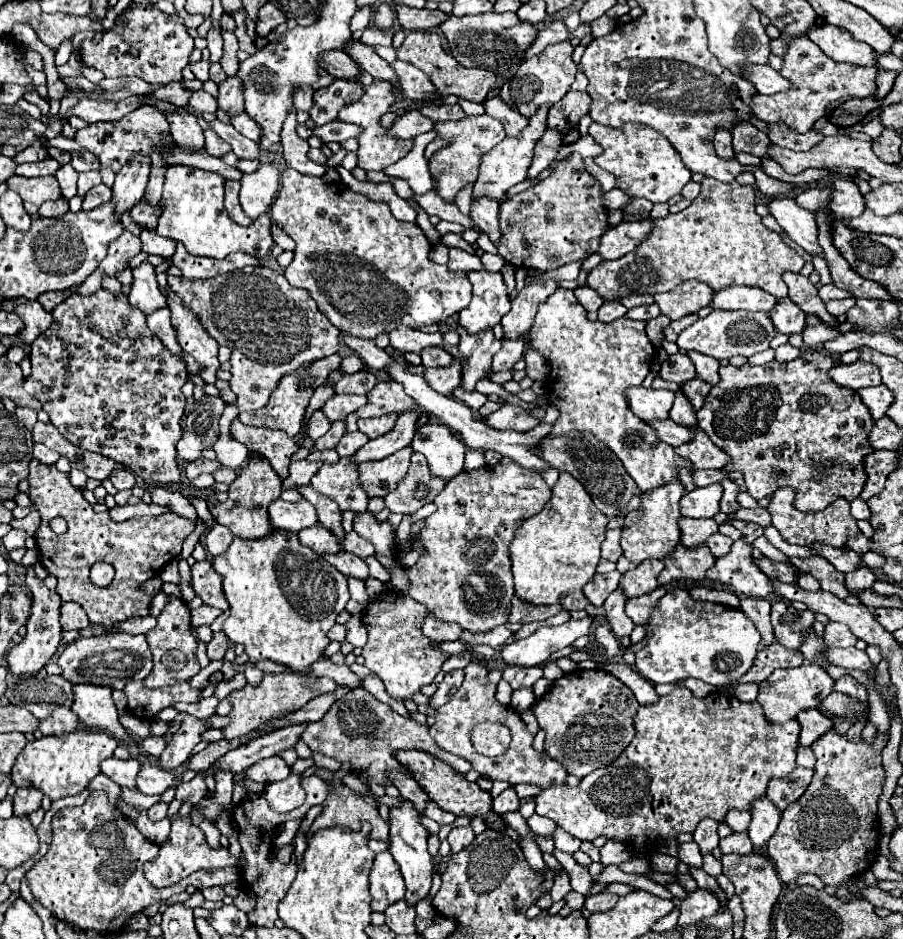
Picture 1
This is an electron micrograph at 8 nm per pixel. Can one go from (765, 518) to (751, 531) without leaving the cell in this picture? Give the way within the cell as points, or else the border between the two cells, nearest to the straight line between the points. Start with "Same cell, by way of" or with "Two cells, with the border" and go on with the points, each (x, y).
Two cells, with the border (732, 517), (735, 519), (740, 519), (741, 521), (757, 523), (757, 525), (760, 525), (764, 529)

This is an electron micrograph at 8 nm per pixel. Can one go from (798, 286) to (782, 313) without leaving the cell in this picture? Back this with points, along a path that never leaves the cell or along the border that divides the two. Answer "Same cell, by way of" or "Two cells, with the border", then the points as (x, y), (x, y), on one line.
Two cells, with the border (788, 296), (804, 311), (804, 314), (806, 316)

